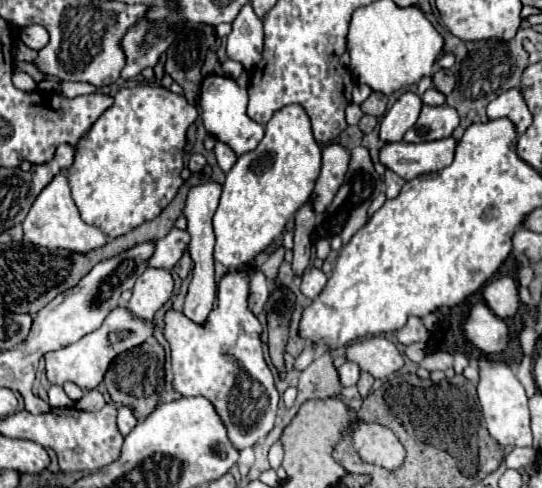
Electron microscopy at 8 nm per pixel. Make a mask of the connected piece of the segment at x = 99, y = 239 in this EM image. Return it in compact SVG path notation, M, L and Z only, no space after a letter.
M64 173L56 175L50 185L46 185L42 189L42 193L36 197L28 217L22 223L24 227L24 237L40 247L48 247L48 249L70 249L76 253L88 253L92 249L102 247L108 237L94 225L88 225L80 219L80 213L76 209L76 203L70 197L70 185L68 185L68 177Z

